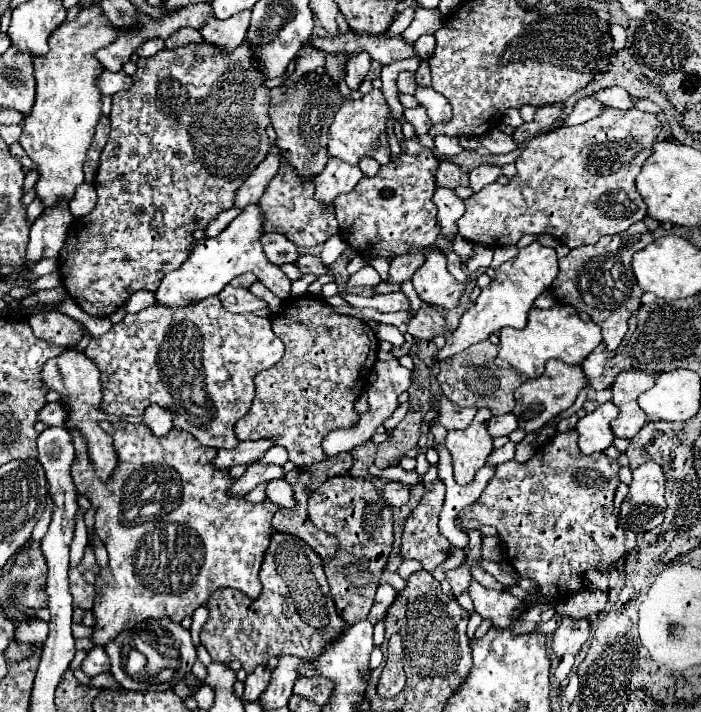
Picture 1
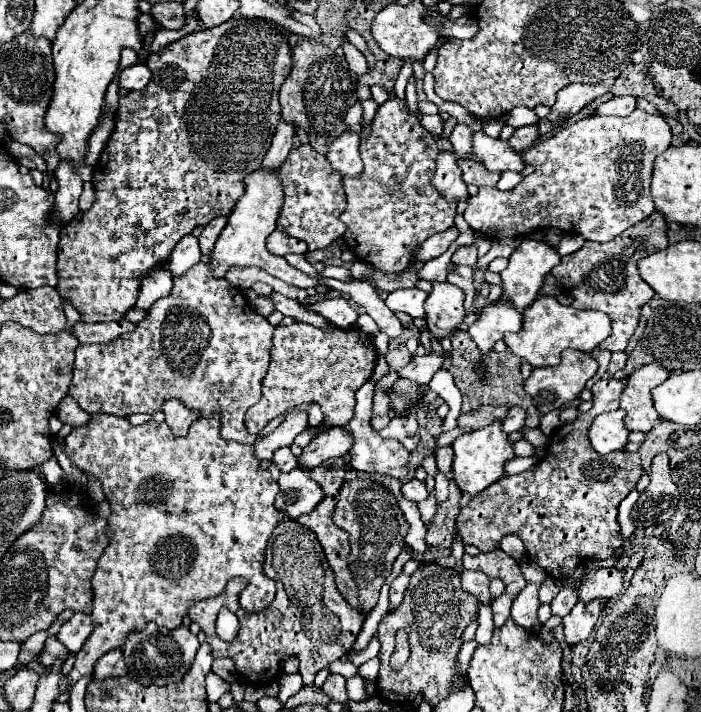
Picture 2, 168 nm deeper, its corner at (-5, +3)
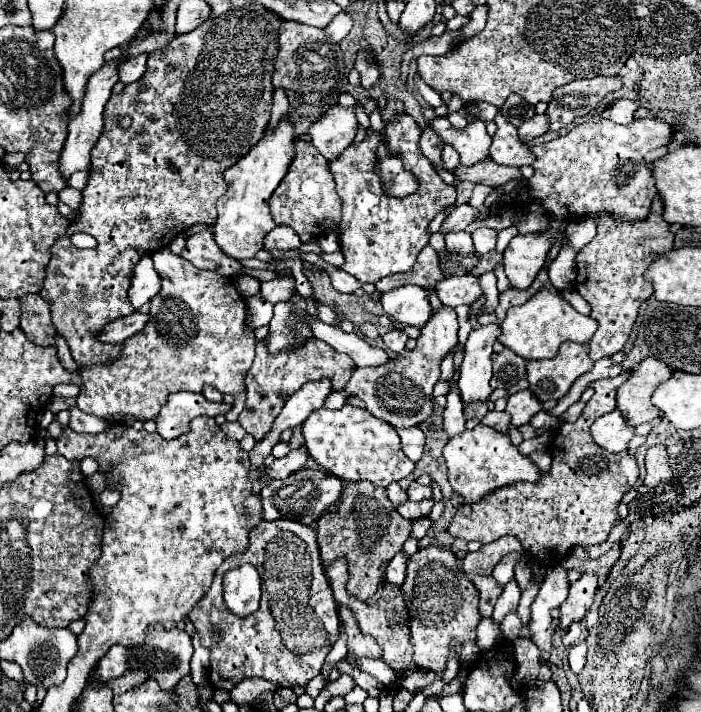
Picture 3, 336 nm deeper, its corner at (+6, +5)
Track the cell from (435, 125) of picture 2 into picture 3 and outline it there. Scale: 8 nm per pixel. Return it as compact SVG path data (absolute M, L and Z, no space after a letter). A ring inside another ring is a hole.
M436 117L430 121L430 127L440 135L440 139L460 153L462 165L472 165L488 157L488 147L492 143L490 135L486 133L484 121L476 119L462 131L454 129L446 117Z

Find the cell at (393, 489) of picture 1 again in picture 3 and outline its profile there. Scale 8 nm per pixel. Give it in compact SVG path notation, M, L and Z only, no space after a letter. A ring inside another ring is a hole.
M416 481L410 483L410 487L408 487L406 493L408 493L408 499L410 499L410 501L422 501L422 499L432 497L432 489L426 487L426 485L420 485L420 483L416 483Z

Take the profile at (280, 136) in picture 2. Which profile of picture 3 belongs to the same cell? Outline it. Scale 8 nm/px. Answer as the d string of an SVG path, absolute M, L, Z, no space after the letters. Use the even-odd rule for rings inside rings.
M276 89L274 91L274 105L272 105L272 117L270 117L270 123L268 123L268 129L276 129L278 123L282 121L282 117L288 115L288 99L284 95L284 91Z

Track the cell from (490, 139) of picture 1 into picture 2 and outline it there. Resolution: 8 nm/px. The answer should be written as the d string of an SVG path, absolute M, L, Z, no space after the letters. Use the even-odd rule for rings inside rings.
M535 123L535 125L527 125L527 127L517 129L517 131L513 133L513 137L509 139L509 143L511 143L513 149L525 151L525 149L529 149L539 137L541 137L541 135L539 135L539 125Z

